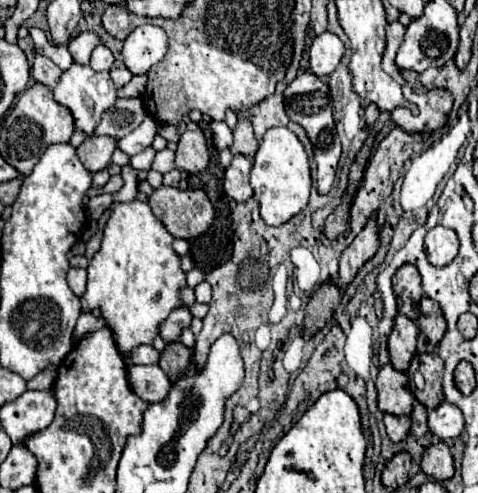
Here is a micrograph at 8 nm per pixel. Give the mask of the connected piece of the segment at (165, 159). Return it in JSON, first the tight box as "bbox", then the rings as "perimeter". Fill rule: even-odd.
{"bbox":[151,148,175,174],"perimeter":[[[163,148],[163,150],[157,152],[157,156],[155,156],[151,168],[157,170],[157,172],[161,172],[161,174],[165,174],[165,172],[169,172],[169,170],[175,168],[173,160],[175,160],[175,154],[173,154],[169,148]]]}

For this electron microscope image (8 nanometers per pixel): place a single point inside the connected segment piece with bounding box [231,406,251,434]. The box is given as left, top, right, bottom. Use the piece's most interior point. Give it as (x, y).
(240, 414)

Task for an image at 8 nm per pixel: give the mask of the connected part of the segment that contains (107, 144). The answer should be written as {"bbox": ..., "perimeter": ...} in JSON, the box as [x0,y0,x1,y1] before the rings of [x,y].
{"bbox":[77,136,117,172],"perimeter":[[[89,136],[79,148],[77,156],[83,162],[83,166],[89,172],[99,172],[109,166],[111,154],[117,148],[117,142],[113,138],[103,138],[103,136]]]}

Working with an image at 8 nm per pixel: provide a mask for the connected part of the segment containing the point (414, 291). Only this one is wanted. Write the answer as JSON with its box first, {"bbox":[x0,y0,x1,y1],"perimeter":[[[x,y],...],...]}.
{"bbox":[393,264,423,320],"perimeter":[[[403,264],[395,276],[393,276],[393,292],[397,298],[401,298],[399,314],[417,320],[419,316],[419,300],[423,296],[423,290],[419,286],[419,272],[411,264]]]}

